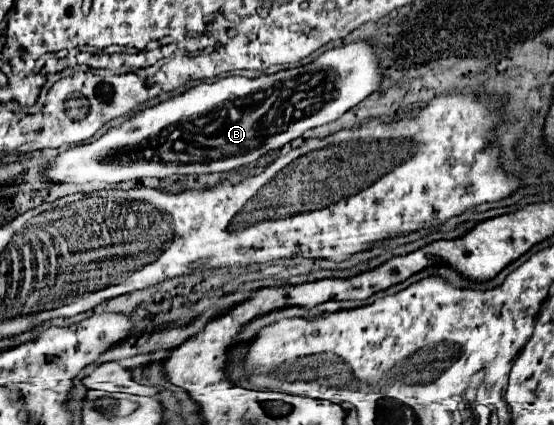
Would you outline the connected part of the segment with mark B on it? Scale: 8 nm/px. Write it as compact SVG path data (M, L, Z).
M357 40L341 48L325 50L319 58L305 66L281 70L271 76L243 78L229 76L213 84L199 84L183 94L177 94L157 106L145 108L125 120L119 126L109 128L93 144L83 144L61 152L43 168L43 180L51 184L85 184L93 180L103 180L109 184L119 184L125 180L143 178L167 178L173 174L209 174L227 172L239 166L247 166L259 160L271 150L279 150L291 140L303 136L303 132L329 124L343 116L347 110L363 102L381 84L379 56L375 54L375 44L369 40Z

